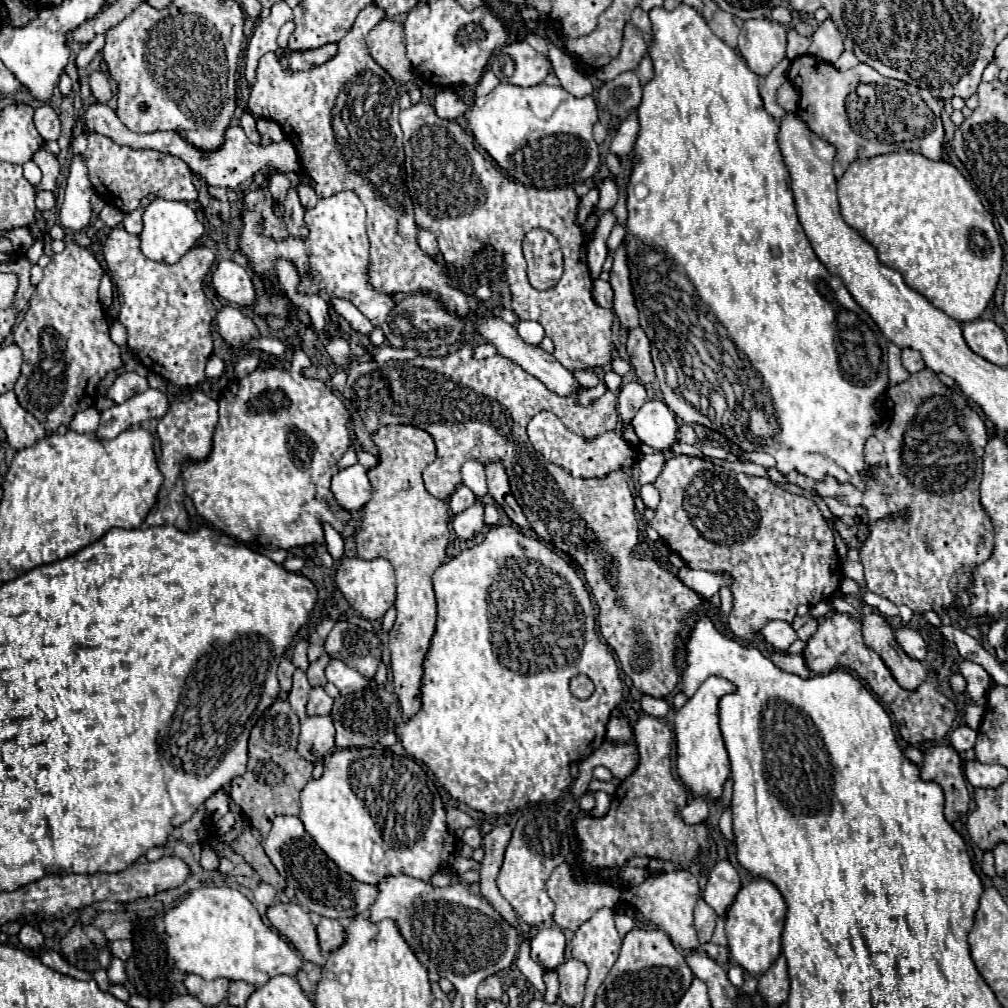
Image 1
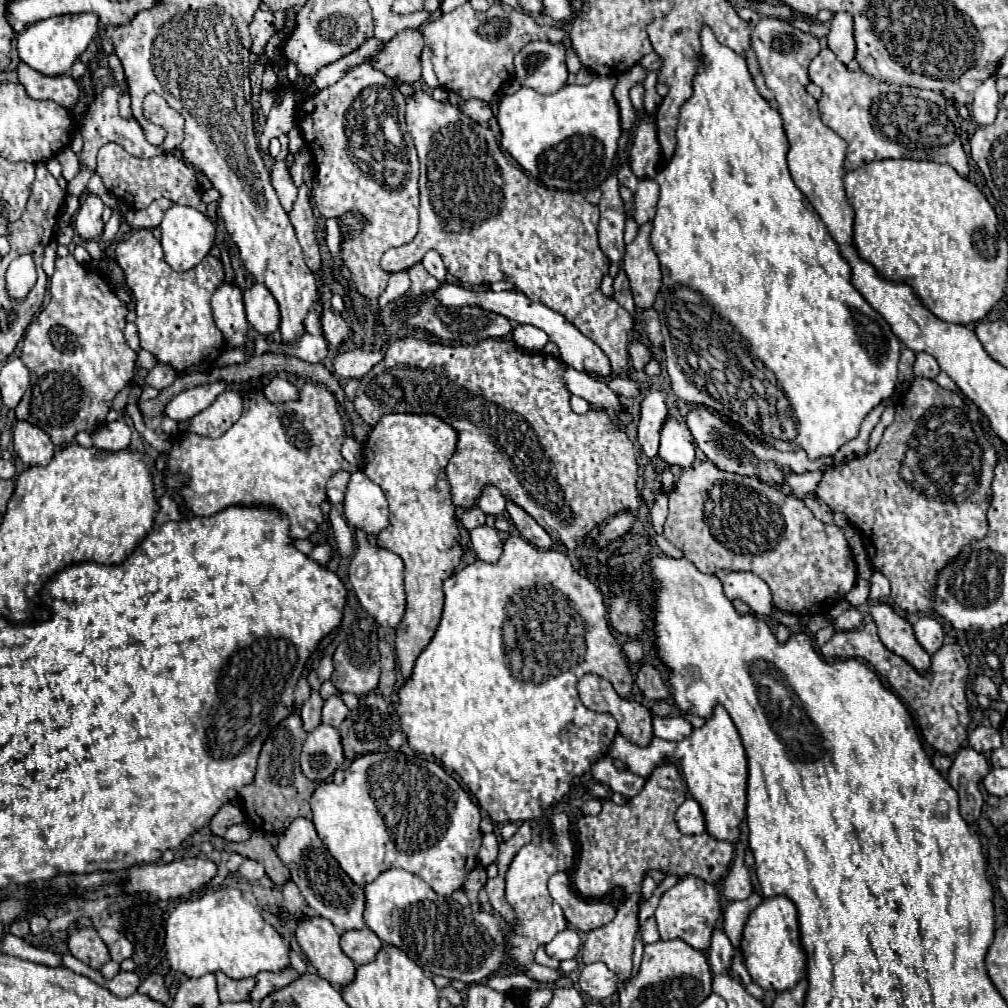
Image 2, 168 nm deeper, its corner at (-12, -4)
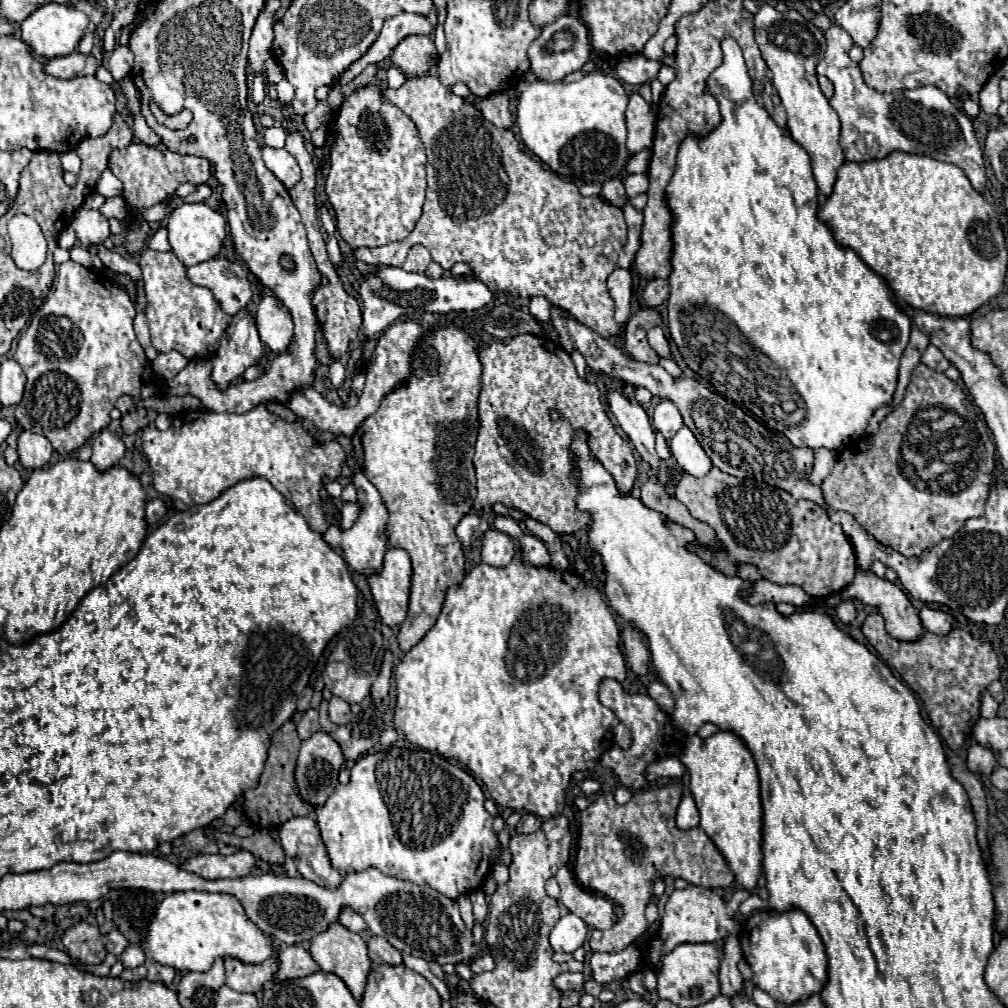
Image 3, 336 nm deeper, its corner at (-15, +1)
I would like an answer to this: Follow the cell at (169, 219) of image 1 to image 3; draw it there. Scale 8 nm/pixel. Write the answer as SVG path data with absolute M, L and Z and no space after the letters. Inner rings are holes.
M184 203L168 215L168 235L176 257L186 267L198 265L202 261L214 259L220 253L226 239L226 219L218 211L210 209L206 203Z

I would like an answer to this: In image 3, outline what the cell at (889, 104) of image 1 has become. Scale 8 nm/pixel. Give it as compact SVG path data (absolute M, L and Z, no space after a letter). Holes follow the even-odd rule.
M836 23L826 31L826 43L828 43L828 49L826 49L824 59L818 63L818 75L826 75L834 83L834 97L830 99L830 105L834 107L834 111L838 113L838 117L842 121L840 145L842 145L846 161L858 161L860 163L860 161L884 159L892 151L926 155L926 157L932 157L932 159L938 159L938 161L958 165L964 171L964 175L970 179L972 187L978 193L984 191L984 187L986 187L986 167L984 167L982 145L978 145L974 125L964 111L956 109L952 105L952 101L938 87L932 87L932 85L918 87L914 91L896 91L896 93L878 93L878 91L870 89L862 79L858 63L854 63L848 57L848 51L852 47L852 37Z

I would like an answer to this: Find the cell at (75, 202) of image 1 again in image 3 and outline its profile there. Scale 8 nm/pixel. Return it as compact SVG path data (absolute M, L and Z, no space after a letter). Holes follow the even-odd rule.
M78 209L70 225L74 227L78 241L86 249L92 247L92 245L104 243L104 239L110 237L108 219L100 211L84 211L84 209Z

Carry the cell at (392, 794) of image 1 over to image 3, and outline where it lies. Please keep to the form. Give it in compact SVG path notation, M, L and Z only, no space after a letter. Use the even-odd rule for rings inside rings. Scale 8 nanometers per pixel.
M390 747L372 755L364 755L352 767L348 785L338 785L324 807L316 809L316 823L326 845L326 853L334 869L342 875L348 871L364 871L368 867L380 869L388 877L406 879L416 885L428 885L438 893L458 899L478 889L492 871L492 861L510 865L512 855L508 847L492 859L500 847L498 835L492 829L492 815L484 809L484 793L474 777L448 763L442 755L424 749Z

